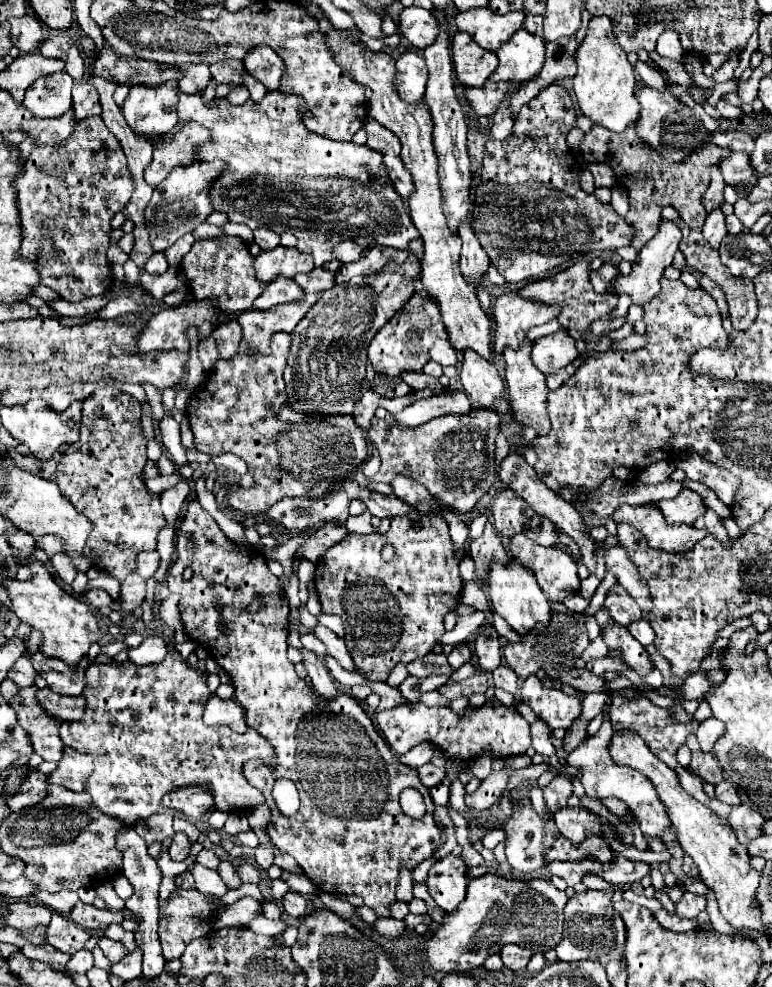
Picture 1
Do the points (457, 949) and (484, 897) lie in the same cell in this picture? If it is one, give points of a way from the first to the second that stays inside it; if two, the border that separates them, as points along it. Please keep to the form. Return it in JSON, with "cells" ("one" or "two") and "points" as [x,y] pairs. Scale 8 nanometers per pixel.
{"cells":"one","points":[[466,920]]}

